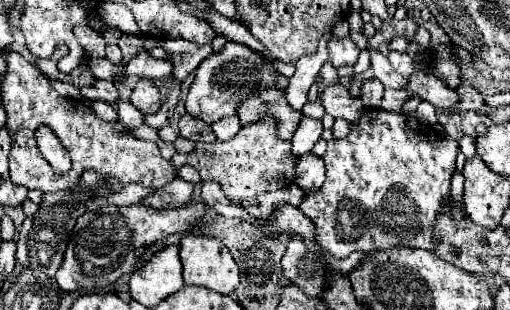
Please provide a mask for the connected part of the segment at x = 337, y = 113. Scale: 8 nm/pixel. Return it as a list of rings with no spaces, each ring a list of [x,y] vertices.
[[[328,86],[328,88],[324,88],[320,98],[322,98],[322,106],[324,106],[326,114],[330,114],[334,118],[344,118],[348,122],[356,122],[362,114],[360,98],[350,98],[348,90],[344,86]]]

